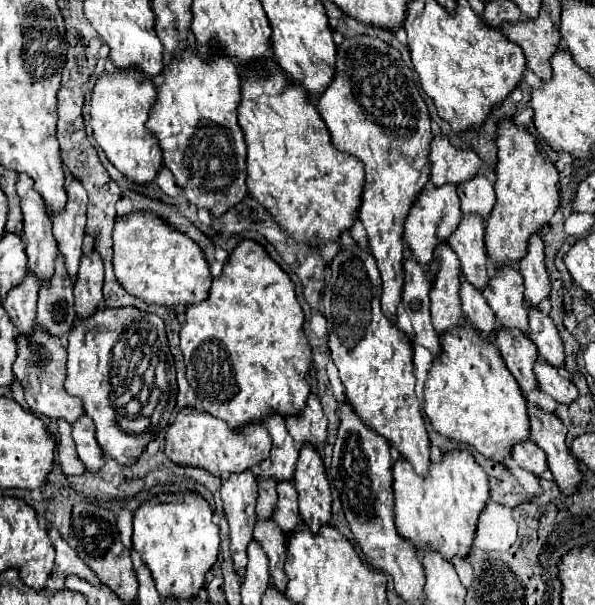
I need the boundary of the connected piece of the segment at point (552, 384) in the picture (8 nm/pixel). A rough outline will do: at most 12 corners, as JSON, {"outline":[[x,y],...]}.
{"outline":[[545,360],[535,362],[539,390],[557,402],[569,404],[577,398],[573,382]]}

